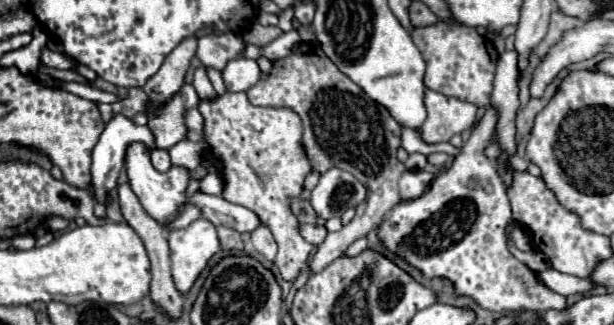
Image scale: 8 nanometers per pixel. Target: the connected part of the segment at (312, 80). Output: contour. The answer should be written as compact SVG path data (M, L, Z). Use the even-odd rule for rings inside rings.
M303 43L289 57L273 61L273 69L257 85L247 91L247 97L257 107L287 107L293 109L303 123L301 143L315 171L325 173L331 167L355 173L367 187L365 201L357 207L357 215L341 231L329 233L323 245L311 259L311 271L317 273L335 261L353 241L365 237L379 221L383 213L401 201L397 181L405 171L405 165L397 161L397 149L401 145L399 123L379 103L371 101L349 77L343 77L331 59L323 53L319 43Z

